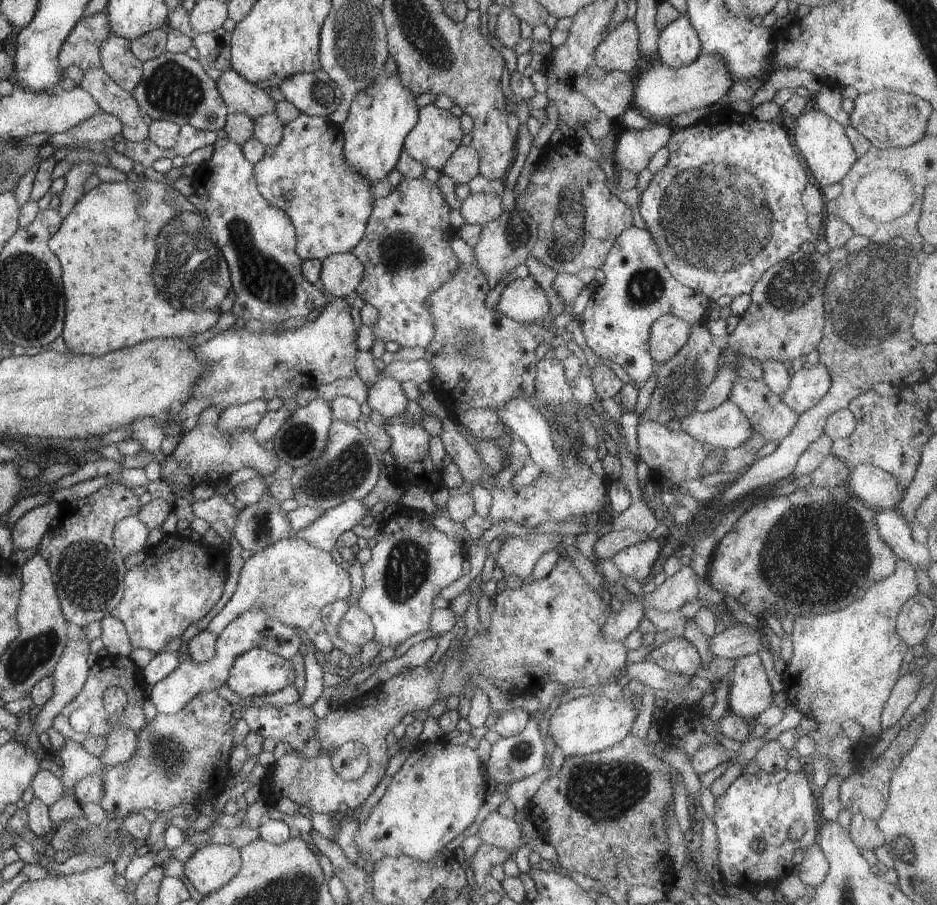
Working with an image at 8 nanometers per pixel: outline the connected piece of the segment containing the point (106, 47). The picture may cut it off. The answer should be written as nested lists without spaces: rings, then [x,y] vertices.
[[[111,34],[99,48],[101,68],[120,88],[133,92],[143,73],[143,62],[133,55],[131,41]]]

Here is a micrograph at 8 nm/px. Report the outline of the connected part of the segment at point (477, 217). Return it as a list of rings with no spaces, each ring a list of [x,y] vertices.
[[[470,193],[460,208],[461,216],[469,225],[483,227],[488,221],[498,220],[502,212],[501,194]]]

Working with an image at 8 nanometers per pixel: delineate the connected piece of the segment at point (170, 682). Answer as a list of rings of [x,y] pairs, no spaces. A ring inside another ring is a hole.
[[[256,609],[247,610],[218,635],[218,646],[212,659],[201,663],[192,659],[182,661],[172,673],[150,687],[149,700],[158,713],[172,715],[182,710],[195,696],[208,691],[217,691],[226,682],[230,668],[241,654],[258,647],[284,660],[290,660],[292,656],[296,656],[300,643],[301,638],[294,633],[291,626],[270,618],[265,612]]]

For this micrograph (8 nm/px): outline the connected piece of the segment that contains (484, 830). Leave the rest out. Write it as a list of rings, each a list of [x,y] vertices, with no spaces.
[[[496,810],[484,818],[479,825],[477,835],[480,837],[481,844],[490,844],[509,852],[522,846],[521,829],[514,819],[505,818]]]

